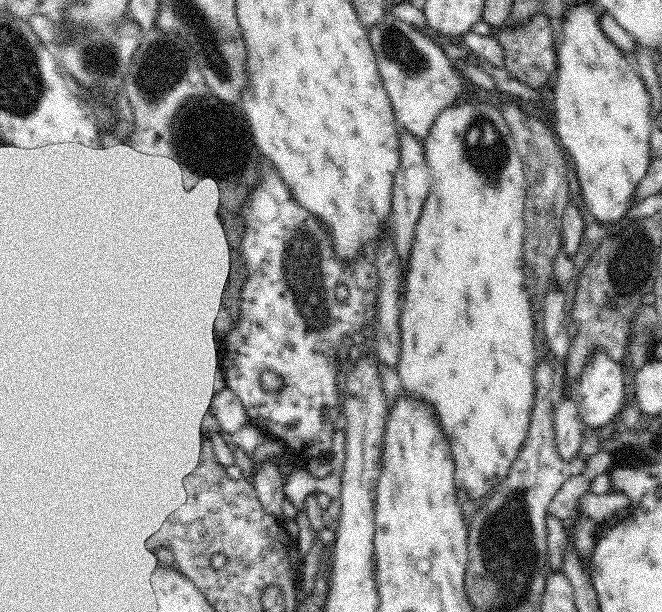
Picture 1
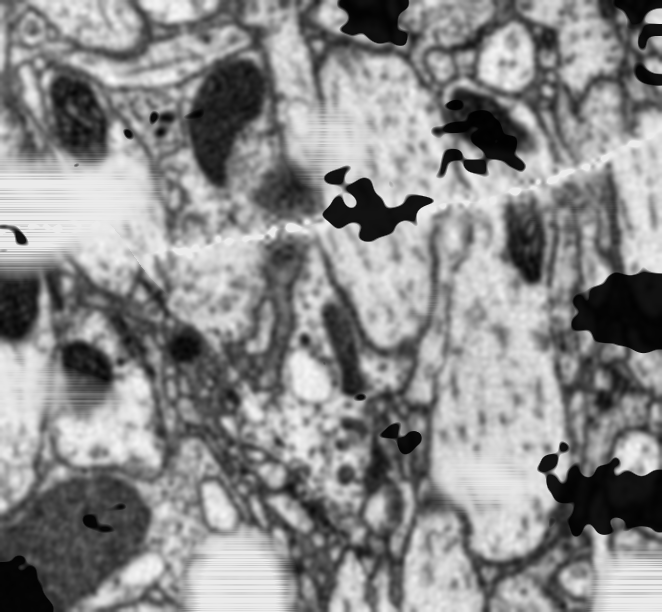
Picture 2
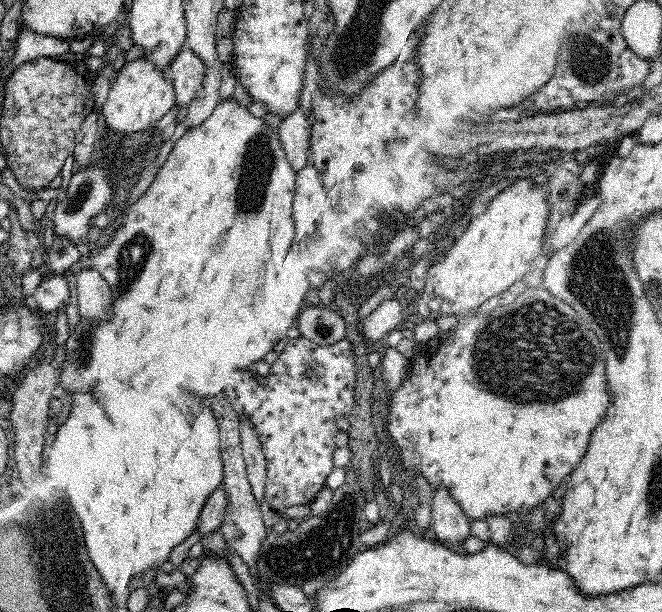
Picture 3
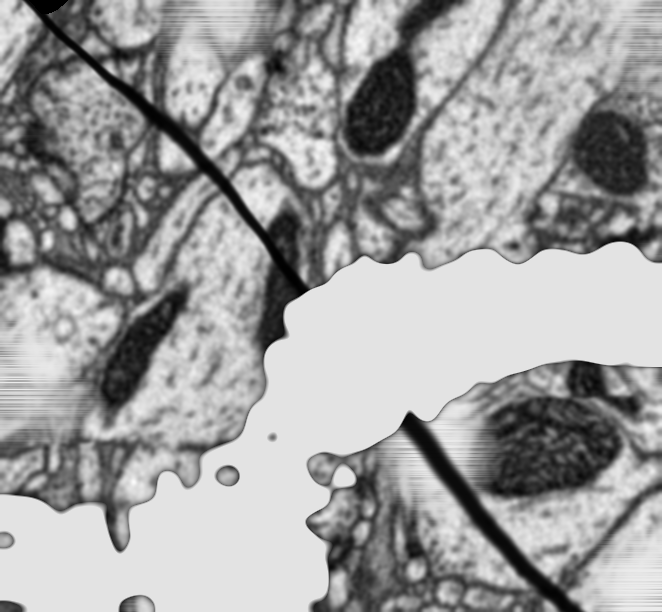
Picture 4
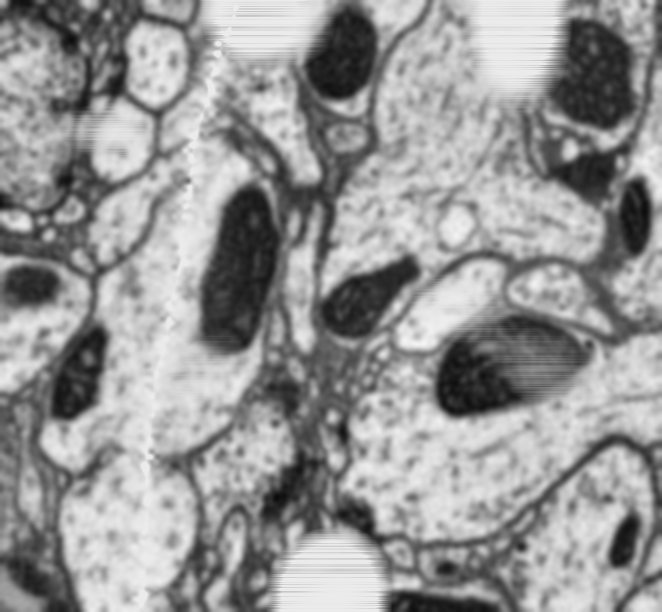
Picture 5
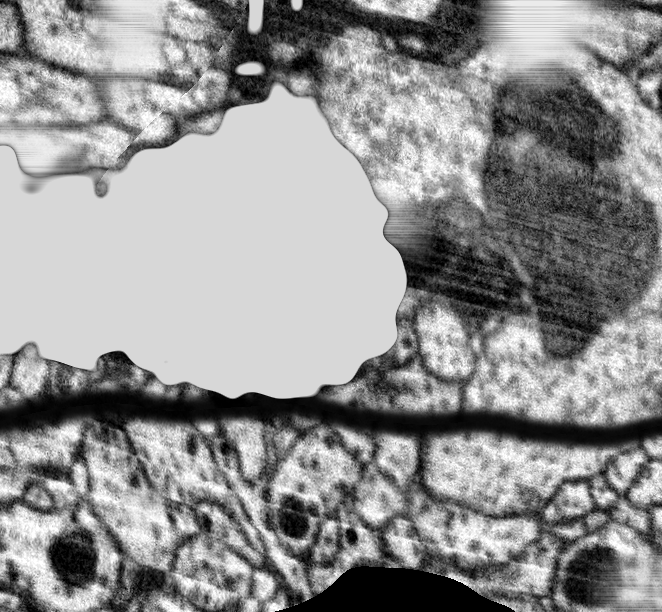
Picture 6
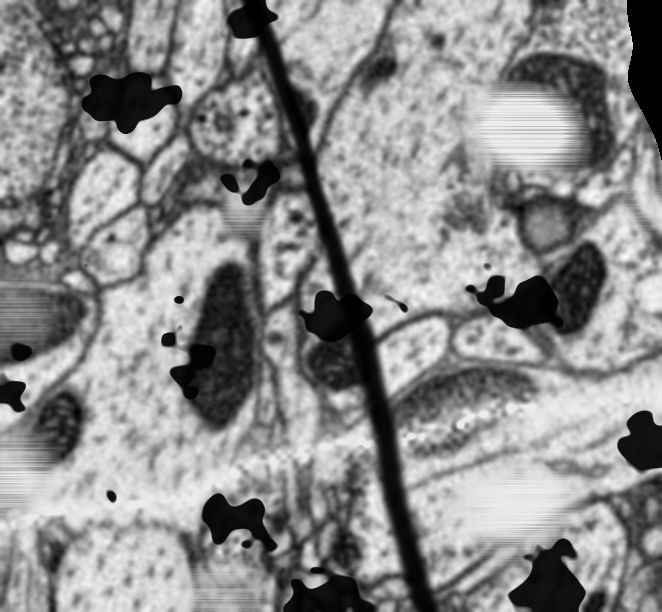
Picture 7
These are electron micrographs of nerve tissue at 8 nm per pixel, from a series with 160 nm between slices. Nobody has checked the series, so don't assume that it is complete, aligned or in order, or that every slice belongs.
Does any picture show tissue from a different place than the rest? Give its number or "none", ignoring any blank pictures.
6

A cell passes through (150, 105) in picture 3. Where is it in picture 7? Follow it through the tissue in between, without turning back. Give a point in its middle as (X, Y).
(108, 186)

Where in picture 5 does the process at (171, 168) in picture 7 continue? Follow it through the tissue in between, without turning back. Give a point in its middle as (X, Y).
(183, 121)

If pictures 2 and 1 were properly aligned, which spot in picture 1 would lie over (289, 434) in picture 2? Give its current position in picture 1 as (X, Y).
(262, 386)

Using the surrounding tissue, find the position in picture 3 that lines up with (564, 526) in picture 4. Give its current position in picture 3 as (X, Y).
(553, 435)

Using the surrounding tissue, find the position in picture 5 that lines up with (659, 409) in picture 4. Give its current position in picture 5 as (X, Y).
(622, 321)

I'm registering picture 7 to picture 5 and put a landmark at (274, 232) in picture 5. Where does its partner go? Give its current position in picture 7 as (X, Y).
(267, 273)

